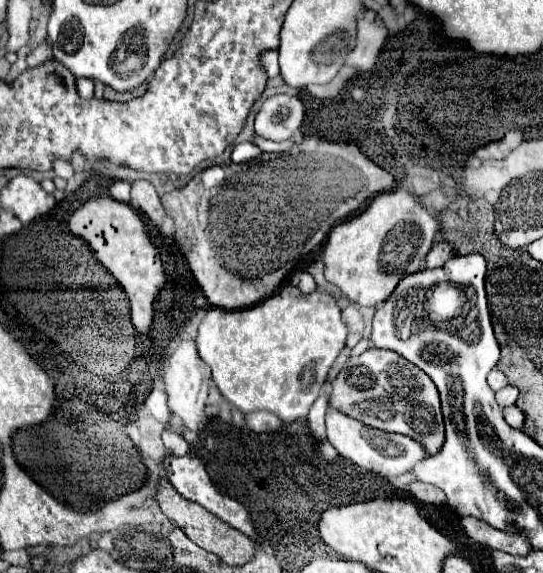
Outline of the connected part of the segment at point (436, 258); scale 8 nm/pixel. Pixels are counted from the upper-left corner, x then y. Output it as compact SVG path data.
M440 241L440 243L436 243L436 245L430 249L430 253L428 253L428 257L426 257L426 269L444 267L444 263L450 261L452 257L454 257L454 249L452 249L452 245Z

